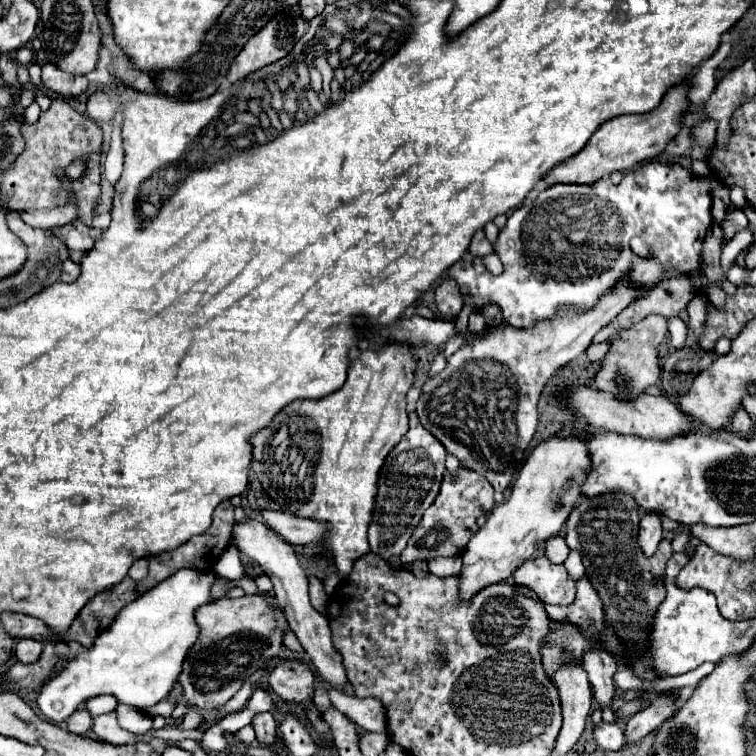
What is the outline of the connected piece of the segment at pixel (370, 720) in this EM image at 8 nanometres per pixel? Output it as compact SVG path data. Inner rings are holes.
M332 687L328 689L328 695L330 695L332 705L338 711L342 711L346 717L350 717L364 731L374 731L374 733L386 731L386 713L378 699L350 697Z

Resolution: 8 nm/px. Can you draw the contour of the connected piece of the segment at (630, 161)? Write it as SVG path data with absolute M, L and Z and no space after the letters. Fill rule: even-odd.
M690 83L672 85L654 111L644 115L620 115L606 121L598 127L594 137L590 137L586 149L582 149L578 157L570 157L570 161L564 161L550 171L546 183L594 183L602 177L608 177L612 171L626 171L644 159L660 155L682 129L682 117L688 111L688 89Z

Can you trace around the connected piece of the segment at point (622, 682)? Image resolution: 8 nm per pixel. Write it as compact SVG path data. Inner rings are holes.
M620 667L614 675L614 683L616 687L620 687L622 691L628 691L628 689L638 689L638 687L644 687L646 683L640 681L636 675L632 675L626 667Z

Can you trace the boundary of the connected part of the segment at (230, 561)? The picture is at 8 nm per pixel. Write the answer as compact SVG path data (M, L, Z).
M232 545L226 549L226 553L222 553L222 557L218 559L214 571L220 575L220 577L228 577L230 581L238 581L238 579L246 579L246 571L240 563L240 555L238 555L238 549L234 549Z

